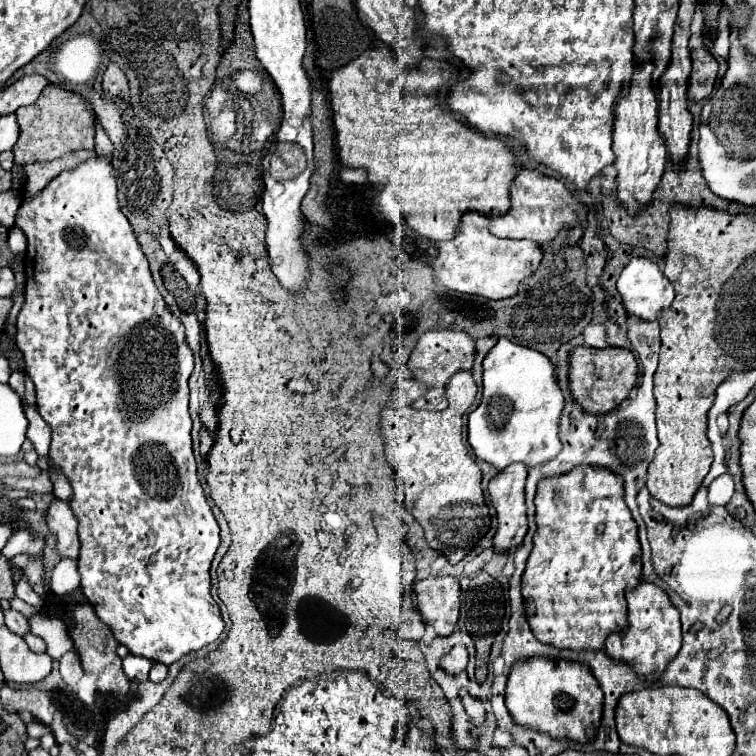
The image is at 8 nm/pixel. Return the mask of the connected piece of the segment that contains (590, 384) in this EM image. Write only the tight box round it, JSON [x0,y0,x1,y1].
[570,346,638,416]

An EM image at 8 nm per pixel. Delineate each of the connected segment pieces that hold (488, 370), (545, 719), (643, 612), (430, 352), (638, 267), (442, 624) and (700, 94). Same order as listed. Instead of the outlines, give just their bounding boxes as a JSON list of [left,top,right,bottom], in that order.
[[468,338,564,470],[506,658,602,744],[606,582,682,676],[408,330,476,410],[616,258,674,322],[414,576,460,636],[688,48,718,102]]

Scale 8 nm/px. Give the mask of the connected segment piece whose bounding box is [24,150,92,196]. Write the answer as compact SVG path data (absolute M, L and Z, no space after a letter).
M76 150L72 154L64 154L52 162L34 162L34 164L26 164L24 166L24 174L28 178L28 184L24 188L24 192L36 194L38 190L42 190L54 176L58 176L62 170L68 170L72 166L78 166L80 162L88 160L92 156L92 150Z

